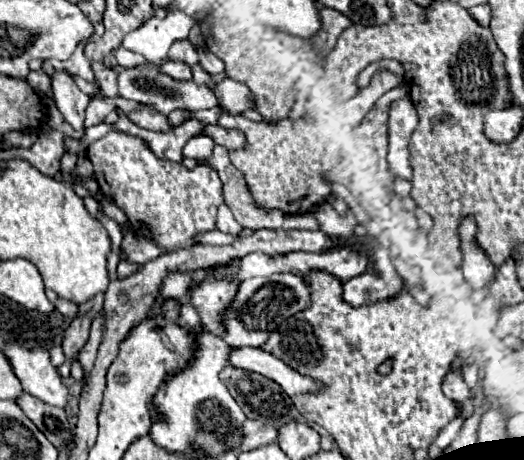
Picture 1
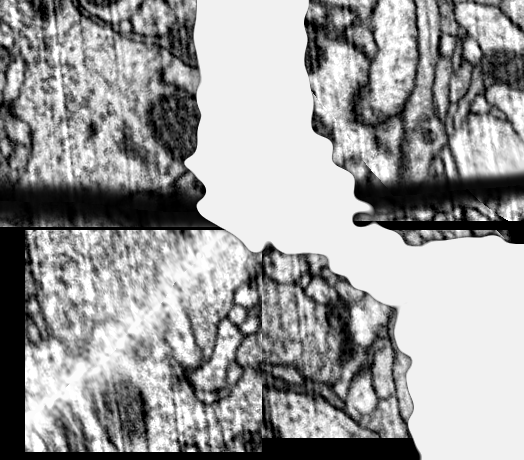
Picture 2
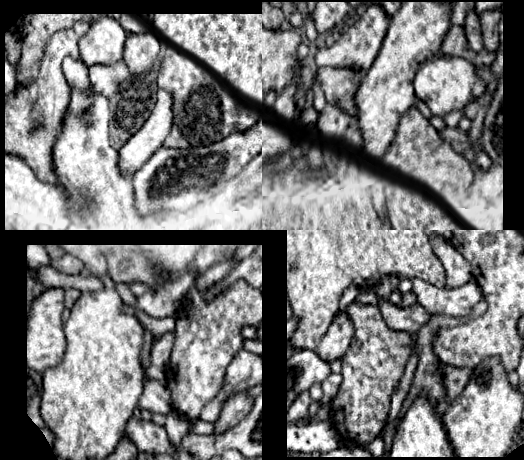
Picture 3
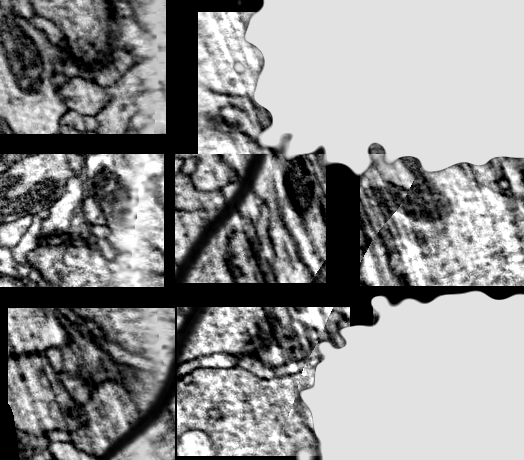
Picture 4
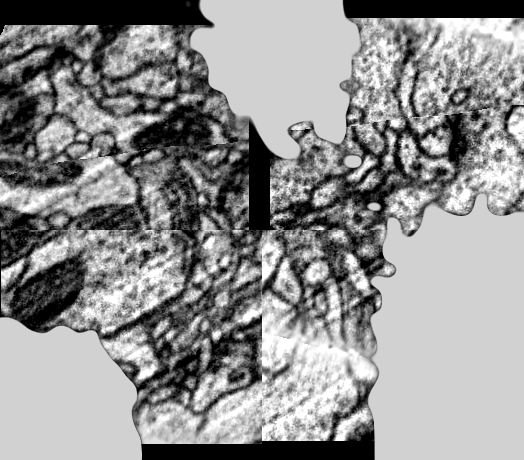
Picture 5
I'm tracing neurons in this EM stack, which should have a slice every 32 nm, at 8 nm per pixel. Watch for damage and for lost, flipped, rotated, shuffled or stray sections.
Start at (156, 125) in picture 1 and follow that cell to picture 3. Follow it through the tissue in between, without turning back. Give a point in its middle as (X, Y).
(240, 405)

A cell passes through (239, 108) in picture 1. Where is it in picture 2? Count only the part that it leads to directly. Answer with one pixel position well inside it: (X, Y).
(283, 263)

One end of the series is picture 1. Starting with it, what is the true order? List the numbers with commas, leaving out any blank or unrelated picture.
1, 2, 3, 4, 5

